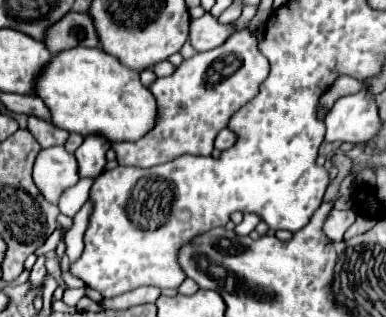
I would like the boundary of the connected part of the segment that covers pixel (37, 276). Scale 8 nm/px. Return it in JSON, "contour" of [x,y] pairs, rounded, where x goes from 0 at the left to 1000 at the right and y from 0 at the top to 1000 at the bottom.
{"contour":[[[109,801],[109,808],[98,808],[98,820],[93,820],[88,845],[83,845],[83,864],[78,864],[78,896],[83,896],[88,909],[109,902],[114,871],[119,871],[119,808]]]}

